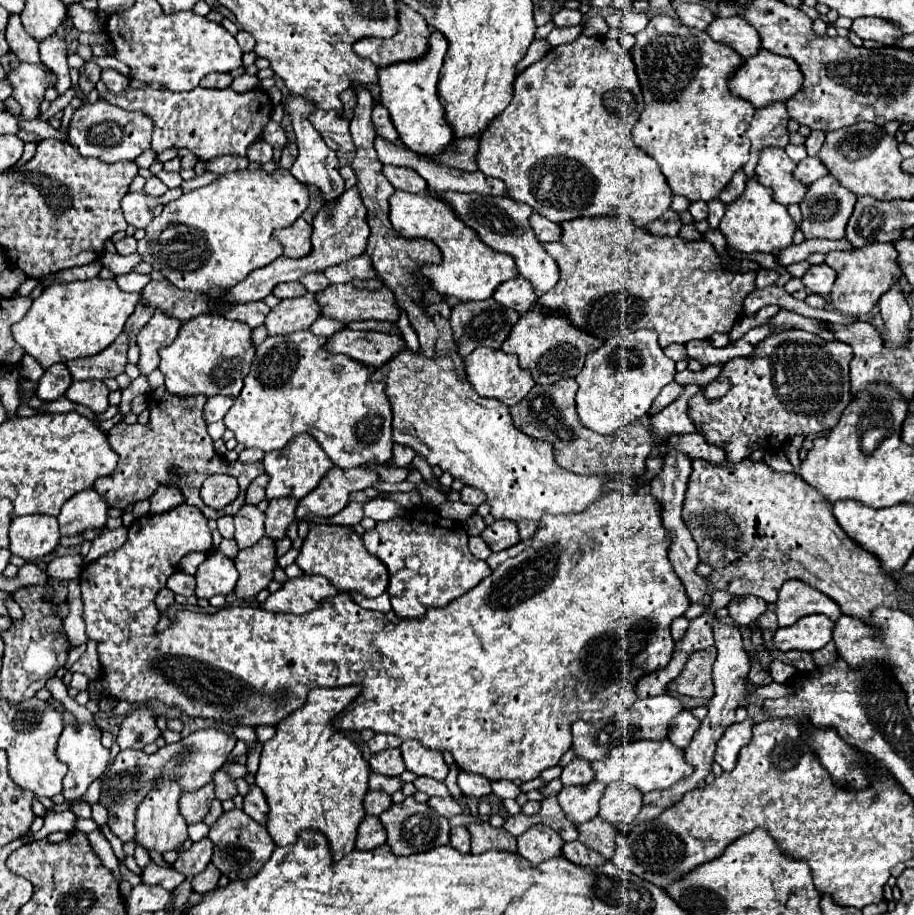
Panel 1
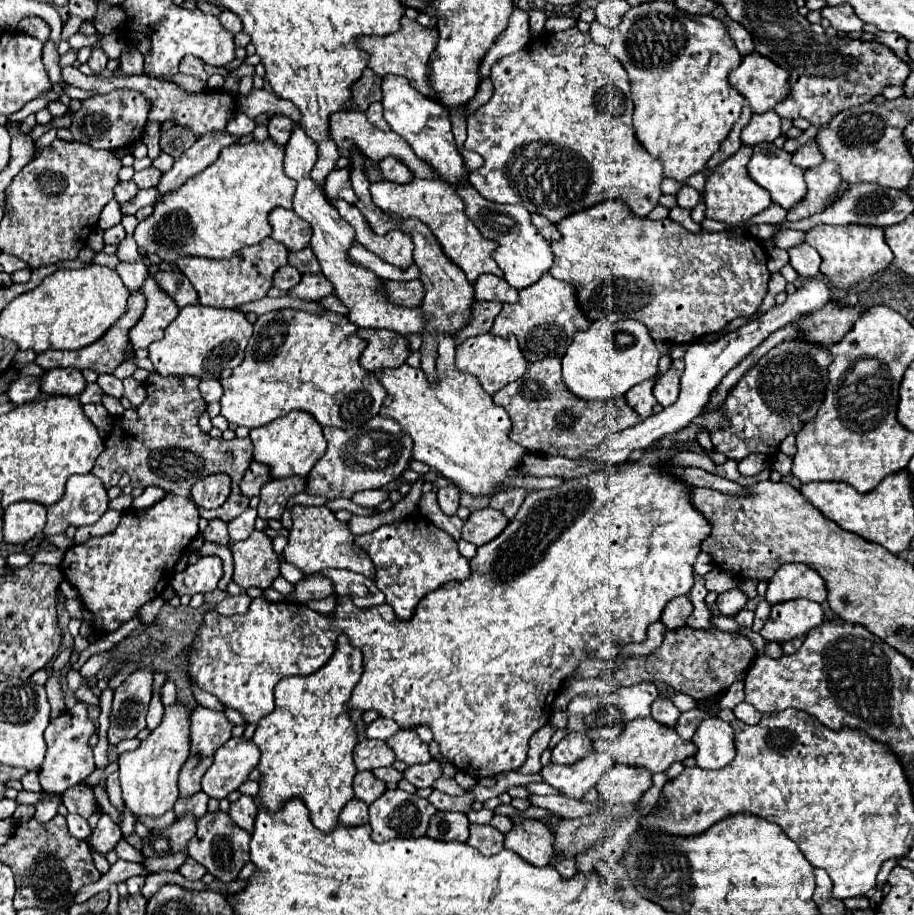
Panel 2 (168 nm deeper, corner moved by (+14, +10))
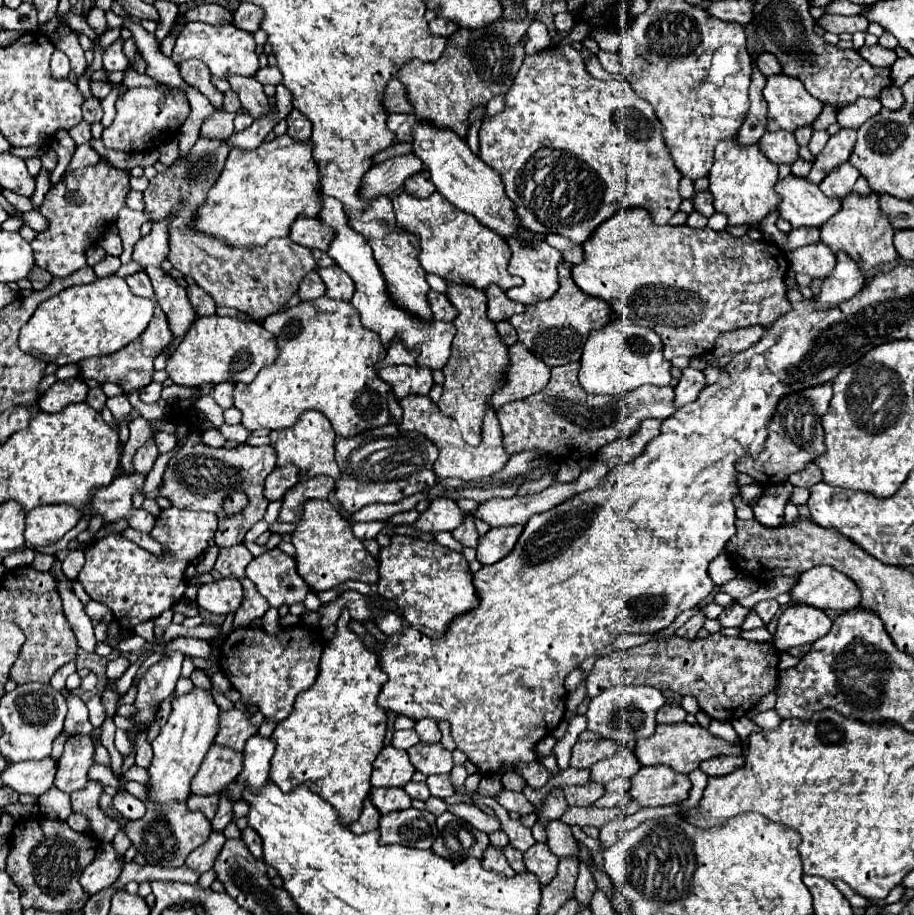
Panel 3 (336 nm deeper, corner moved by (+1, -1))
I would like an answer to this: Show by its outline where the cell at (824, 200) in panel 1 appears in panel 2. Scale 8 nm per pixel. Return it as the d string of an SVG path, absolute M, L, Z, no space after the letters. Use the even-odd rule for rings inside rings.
M822 161L820 165L806 169L804 181L808 185L808 193L800 205L788 211L788 221L798 221L824 211L826 201L838 191L842 181L840 167L834 161Z

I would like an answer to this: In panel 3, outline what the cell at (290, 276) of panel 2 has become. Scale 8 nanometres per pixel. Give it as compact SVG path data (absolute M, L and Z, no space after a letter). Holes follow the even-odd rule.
M313 270L313 272L309 272L305 278L303 278L303 282L299 284L299 298L305 302L305 300L315 300L315 298L319 298L319 296L323 296L325 294L325 284L323 284L323 280L319 278L319 274Z

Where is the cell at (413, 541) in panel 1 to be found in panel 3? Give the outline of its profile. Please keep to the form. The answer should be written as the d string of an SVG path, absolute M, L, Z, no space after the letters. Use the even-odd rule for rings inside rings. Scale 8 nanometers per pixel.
M393 534L391 544L379 552L379 574L379 596L391 600L399 608L403 620L429 638L443 636L447 624L459 616L459 612L469 612L479 604L473 572L465 556L439 542Z

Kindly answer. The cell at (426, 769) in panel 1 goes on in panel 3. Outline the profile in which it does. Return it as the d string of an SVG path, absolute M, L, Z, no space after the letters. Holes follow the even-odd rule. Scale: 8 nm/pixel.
M419 742L413 748L407 750L411 764L423 772L425 776L431 774L445 774L451 772L453 768L453 760L451 760L451 752L445 750L441 744L425 744Z

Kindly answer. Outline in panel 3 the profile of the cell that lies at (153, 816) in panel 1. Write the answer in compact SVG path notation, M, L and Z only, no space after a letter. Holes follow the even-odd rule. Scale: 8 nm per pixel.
M195 688L187 696L177 696L173 702L173 712L167 724L161 728L161 734L155 738L153 746L153 760L147 768L149 782L147 782L147 800L153 804L167 804L167 802L185 802L191 792L189 784L199 770L205 754L209 752L213 738L219 730L219 708L213 702L211 692Z

